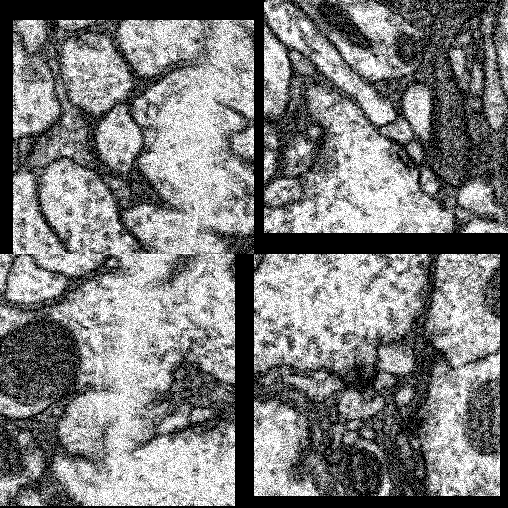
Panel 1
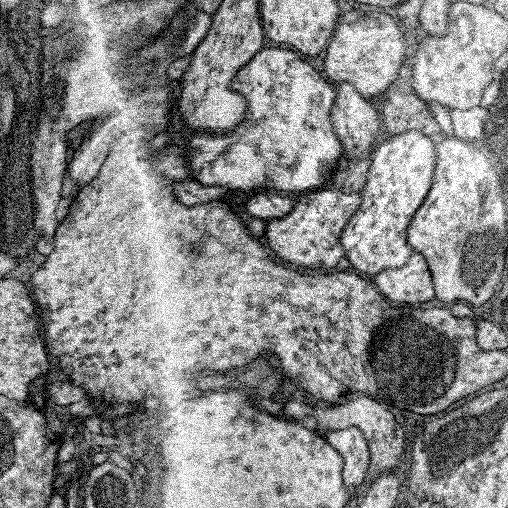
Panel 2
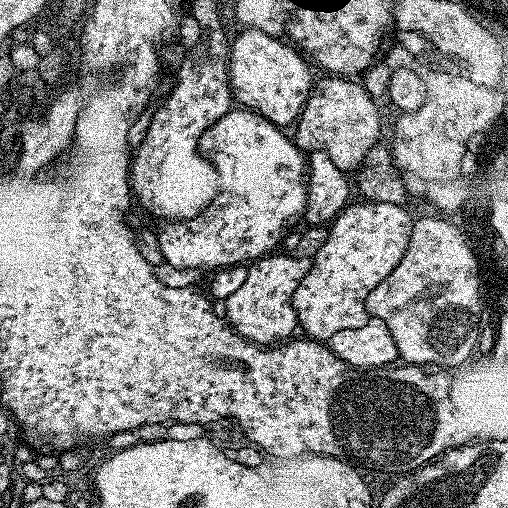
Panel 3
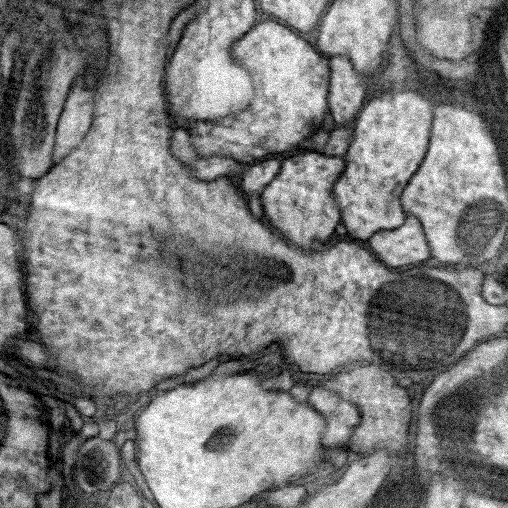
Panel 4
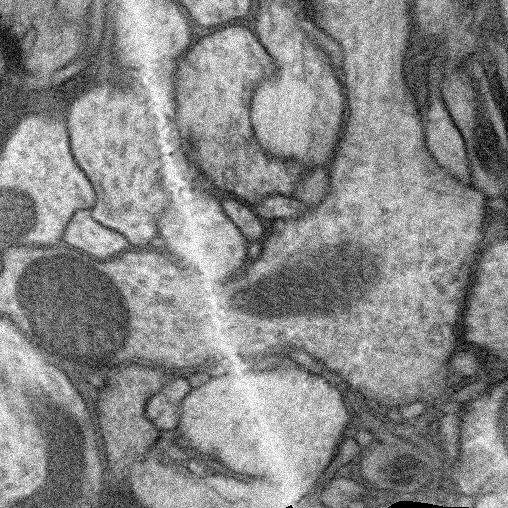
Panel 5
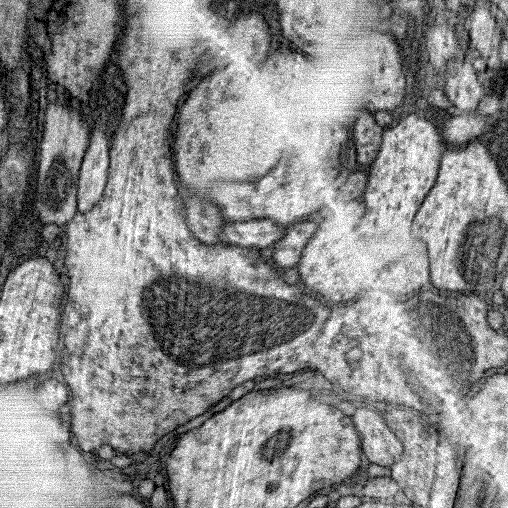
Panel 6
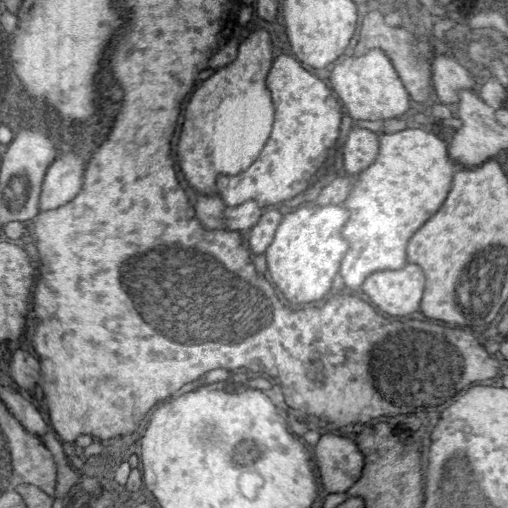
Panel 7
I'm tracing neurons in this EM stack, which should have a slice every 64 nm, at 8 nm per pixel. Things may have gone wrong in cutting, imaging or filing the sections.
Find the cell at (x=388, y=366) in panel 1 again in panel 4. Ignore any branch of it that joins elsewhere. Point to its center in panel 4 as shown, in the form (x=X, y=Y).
(x=36, y=358)

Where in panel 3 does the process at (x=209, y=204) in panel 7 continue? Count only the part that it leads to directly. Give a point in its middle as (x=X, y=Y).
(x=147, y=243)

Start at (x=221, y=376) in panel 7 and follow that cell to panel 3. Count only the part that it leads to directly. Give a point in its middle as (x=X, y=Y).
(x=152, y=432)

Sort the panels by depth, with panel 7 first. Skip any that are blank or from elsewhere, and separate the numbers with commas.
7, 6, 5, 4, 3, 2, 1

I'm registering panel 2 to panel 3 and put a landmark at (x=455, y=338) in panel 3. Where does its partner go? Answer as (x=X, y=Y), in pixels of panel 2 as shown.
(x=484, y=274)

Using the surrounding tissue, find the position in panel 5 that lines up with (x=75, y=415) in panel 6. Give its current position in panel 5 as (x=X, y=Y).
(x=448, y=378)

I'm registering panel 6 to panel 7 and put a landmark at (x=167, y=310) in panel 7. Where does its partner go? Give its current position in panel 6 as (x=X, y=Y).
(x=181, y=343)

